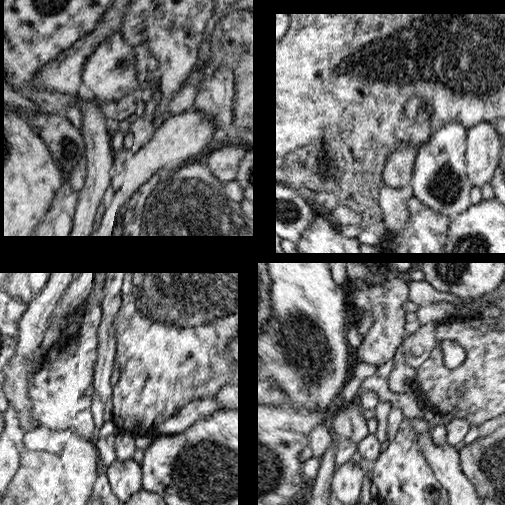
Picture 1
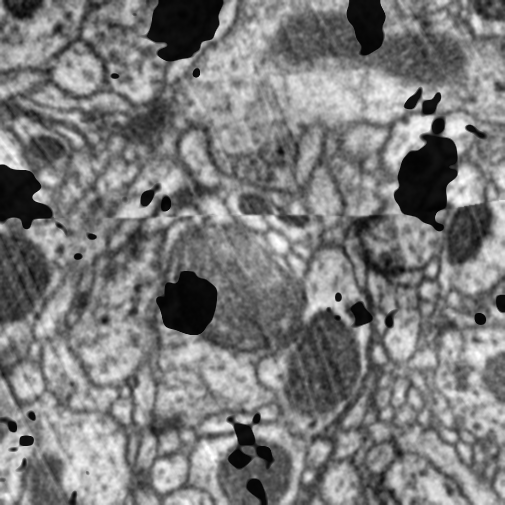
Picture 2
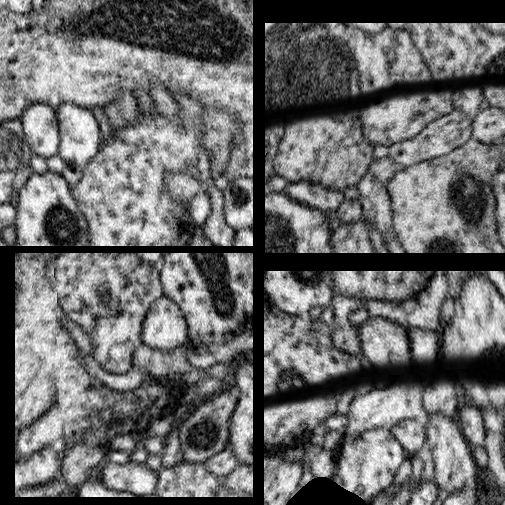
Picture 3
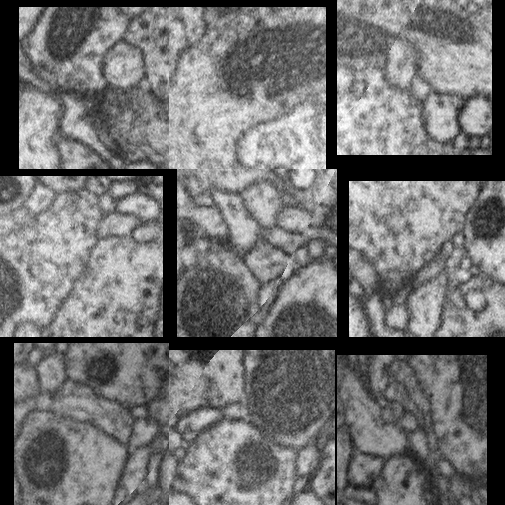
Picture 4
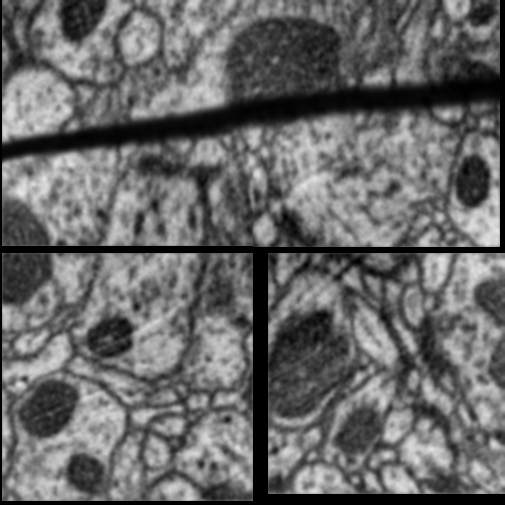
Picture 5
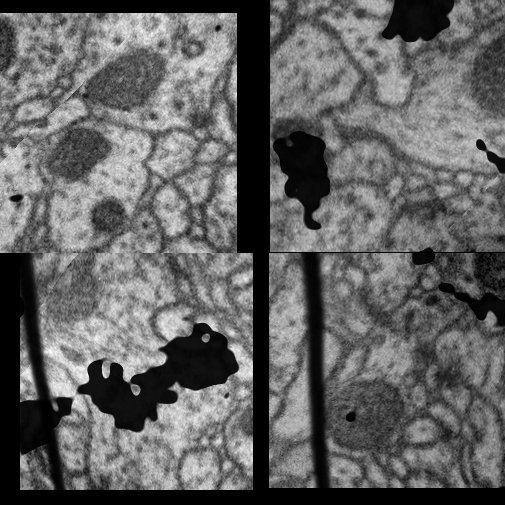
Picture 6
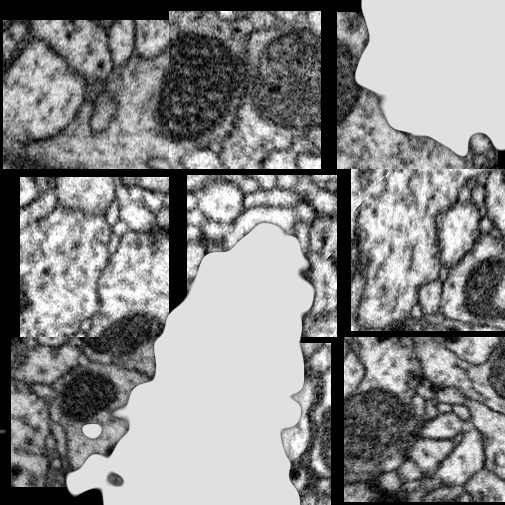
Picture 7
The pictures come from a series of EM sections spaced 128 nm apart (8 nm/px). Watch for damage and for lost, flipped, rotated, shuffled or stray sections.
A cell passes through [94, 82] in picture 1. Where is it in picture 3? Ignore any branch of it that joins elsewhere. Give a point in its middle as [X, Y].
[161, 327]

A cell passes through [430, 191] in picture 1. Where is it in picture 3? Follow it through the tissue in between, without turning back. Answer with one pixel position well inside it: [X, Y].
[77, 129]

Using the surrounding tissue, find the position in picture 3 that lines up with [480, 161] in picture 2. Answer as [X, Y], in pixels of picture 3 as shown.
[27, 165]

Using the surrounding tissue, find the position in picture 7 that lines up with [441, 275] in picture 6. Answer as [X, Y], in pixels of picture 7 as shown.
[432, 304]

